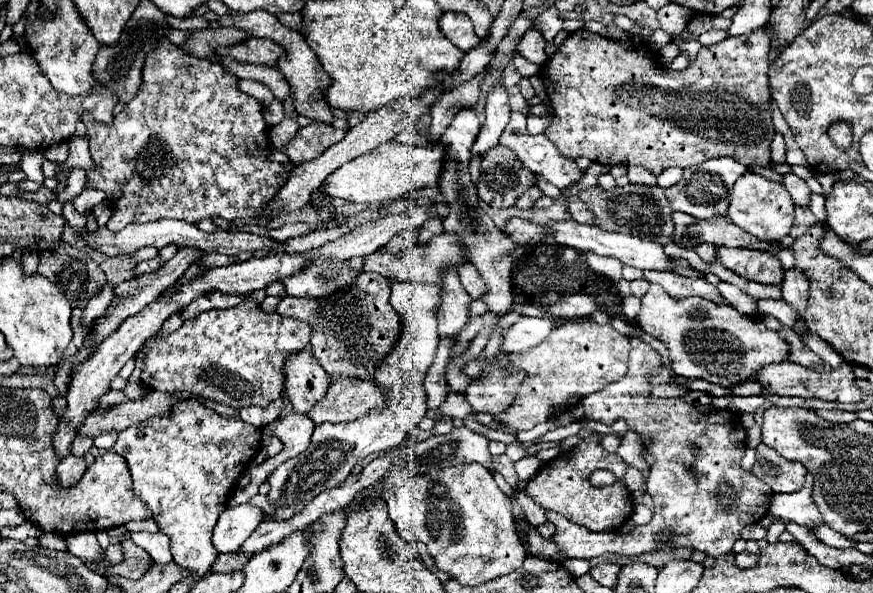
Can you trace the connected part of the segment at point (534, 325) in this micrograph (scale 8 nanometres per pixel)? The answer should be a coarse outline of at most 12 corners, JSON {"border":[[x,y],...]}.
{"border":[[521,317],[503,331],[503,353],[539,345],[555,323]]}

